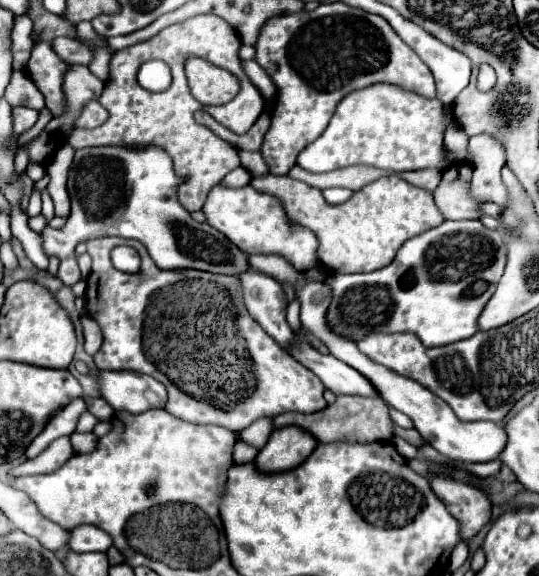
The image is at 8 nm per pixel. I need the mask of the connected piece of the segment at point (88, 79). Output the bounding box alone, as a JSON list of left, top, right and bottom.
[46,65,102,131]

